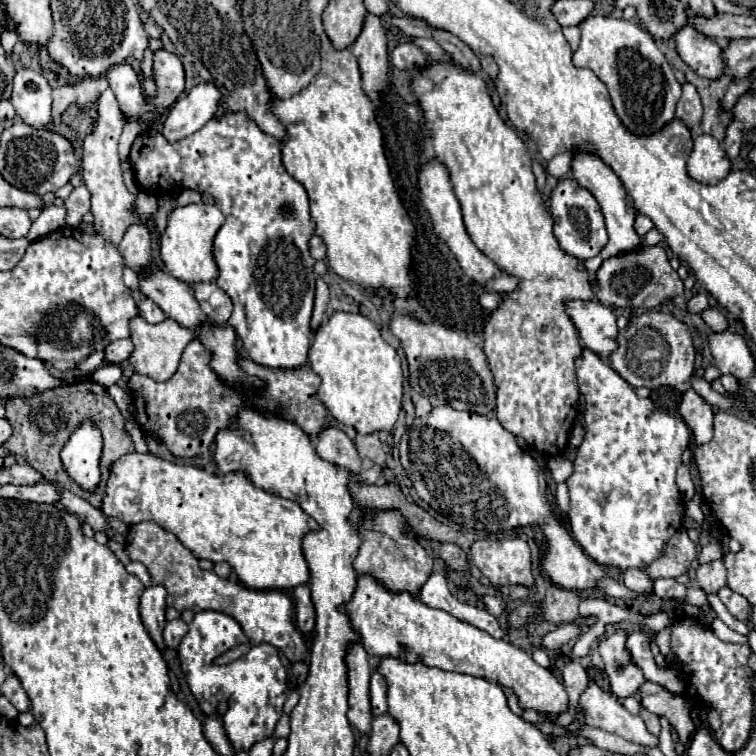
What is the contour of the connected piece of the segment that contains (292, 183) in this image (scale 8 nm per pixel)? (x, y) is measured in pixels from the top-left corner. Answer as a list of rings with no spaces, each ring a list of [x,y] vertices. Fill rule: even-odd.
[[[238,112],[212,118],[202,130],[176,144],[168,144],[164,136],[152,128],[150,134],[142,134],[132,144],[130,162],[138,182],[152,190],[152,194],[162,194],[162,190],[170,190],[172,184],[182,184],[184,188],[198,190],[214,198],[216,206],[220,206],[226,216],[222,230],[218,230],[218,236],[214,238],[212,252],[218,266],[218,278],[214,282],[232,298],[234,304],[228,324],[242,342],[246,356],[256,364],[286,370],[302,368],[308,360],[312,338],[310,316],[316,280],[312,268],[316,260],[308,254],[308,240],[314,234],[314,224],[310,222],[308,194],[304,186],[282,166],[280,142],[274,136],[260,132],[260,128],[246,114]],[[282,204],[292,206],[292,216],[284,216],[280,212]]]

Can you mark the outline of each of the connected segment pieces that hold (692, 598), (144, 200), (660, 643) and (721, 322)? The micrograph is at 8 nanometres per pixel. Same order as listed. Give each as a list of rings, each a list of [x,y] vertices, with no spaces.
[[[690,586],[688,592],[686,592],[686,602],[692,604],[692,606],[704,606],[706,604],[706,592],[698,586]]]
[[[138,192],[136,208],[140,208],[140,218],[148,218],[148,216],[156,214],[156,196],[152,196],[148,192]]]
[[[670,626],[664,628],[656,635],[656,643],[660,652],[664,656],[668,656],[670,653]]]
[[[708,308],[702,312],[702,320],[712,328],[712,330],[726,330],[728,328],[728,320],[726,316],[718,310],[718,308]]]

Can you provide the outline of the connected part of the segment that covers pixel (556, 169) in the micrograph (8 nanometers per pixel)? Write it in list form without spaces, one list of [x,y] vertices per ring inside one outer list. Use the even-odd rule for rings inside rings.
[[[564,152],[564,154],[558,154],[550,160],[548,164],[548,172],[556,178],[564,178],[568,172],[570,172],[570,164],[572,164],[572,158],[574,158],[574,152]]]

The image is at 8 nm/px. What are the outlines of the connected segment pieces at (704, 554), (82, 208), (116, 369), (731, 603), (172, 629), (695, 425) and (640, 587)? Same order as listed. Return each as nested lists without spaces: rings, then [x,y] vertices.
[[[710,542],[700,550],[698,564],[706,564],[706,562],[712,562],[712,560],[718,560],[718,558],[722,558],[722,546],[718,542]]]
[[[84,184],[72,190],[72,194],[64,200],[66,206],[66,224],[76,228],[82,222],[82,216],[90,210],[90,192]]]
[[[104,364],[102,368],[98,368],[98,370],[92,374],[92,378],[94,378],[100,386],[108,388],[108,386],[116,384],[116,382],[122,378],[122,368],[120,368],[118,364]]]
[[[720,588],[720,590],[718,590],[718,598],[722,600],[722,604],[728,608],[728,612],[730,612],[736,620],[740,620],[740,622],[748,620],[750,604],[748,604],[748,600],[744,600],[744,596],[732,592],[730,588]]]
[[[176,618],[176,620],[168,622],[166,628],[164,628],[164,642],[166,642],[166,646],[168,648],[178,648],[178,644],[180,644],[180,640],[182,640],[182,636],[186,632],[188,632],[188,626],[186,626],[186,622],[182,618]]]
[[[688,390],[678,408],[680,416],[688,424],[694,436],[694,446],[702,446],[712,440],[712,408],[694,390]]]
[[[628,568],[622,572],[624,585],[634,592],[652,592],[652,578],[640,568]]]

